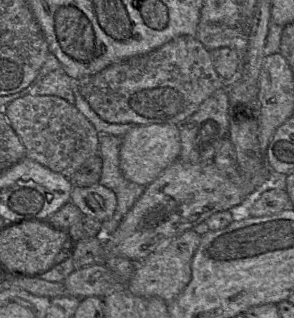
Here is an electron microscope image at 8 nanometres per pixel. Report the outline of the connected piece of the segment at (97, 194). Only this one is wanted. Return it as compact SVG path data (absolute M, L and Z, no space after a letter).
M100 183L89 187L73 186L70 202L78 207L83 216L101 223L109 220L117 208L115 193Z

